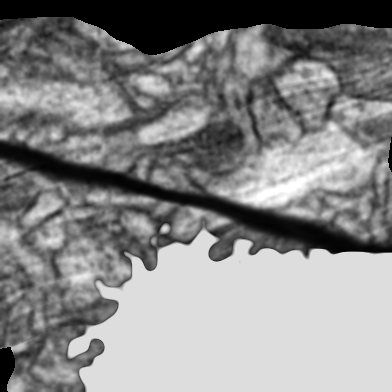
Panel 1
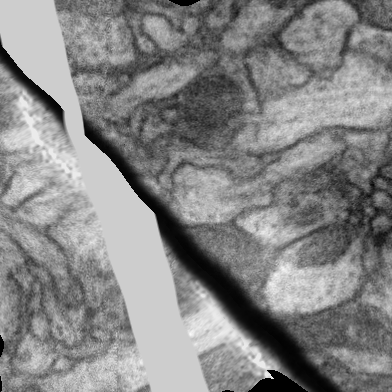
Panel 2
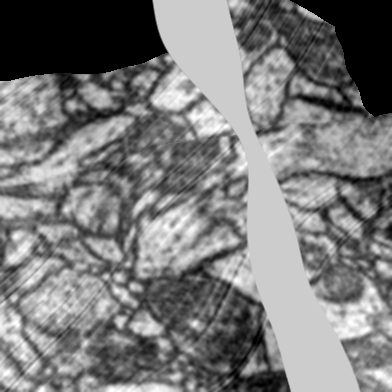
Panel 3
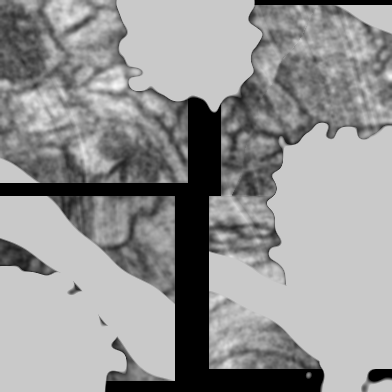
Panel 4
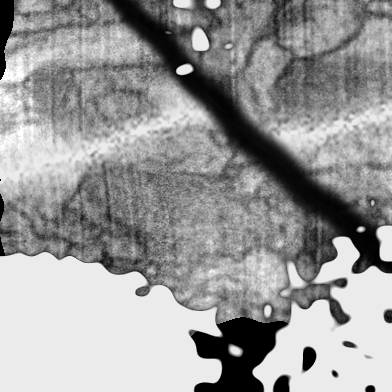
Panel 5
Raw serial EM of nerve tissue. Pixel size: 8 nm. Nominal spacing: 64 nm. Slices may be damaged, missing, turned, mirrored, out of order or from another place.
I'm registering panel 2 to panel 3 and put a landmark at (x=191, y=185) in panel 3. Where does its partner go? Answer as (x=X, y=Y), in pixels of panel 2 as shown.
(x=221, y=154)

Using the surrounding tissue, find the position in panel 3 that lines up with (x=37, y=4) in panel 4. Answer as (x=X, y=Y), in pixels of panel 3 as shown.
(x=182, y=116)

